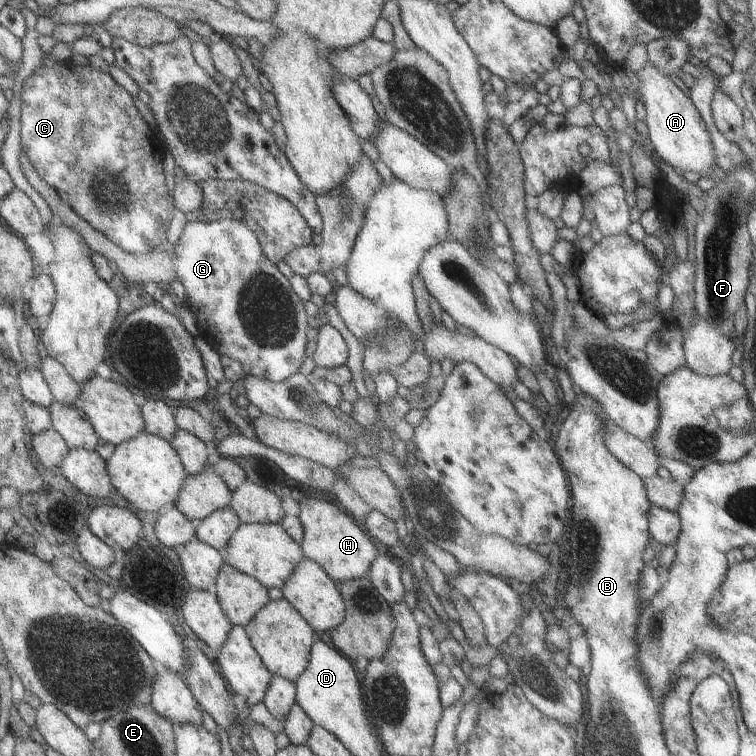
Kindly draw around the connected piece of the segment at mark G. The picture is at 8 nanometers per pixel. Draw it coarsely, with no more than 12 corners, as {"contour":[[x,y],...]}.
{"contour":[[238,220],[189,222],[173,268],[200,335],[278,383],[305,303]]}

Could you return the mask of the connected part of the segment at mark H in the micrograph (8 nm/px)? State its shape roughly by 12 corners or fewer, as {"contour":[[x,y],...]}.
{"contour":[[332,502],[299,503],[304,558],[336,584],[365,577],[378,552]]}

